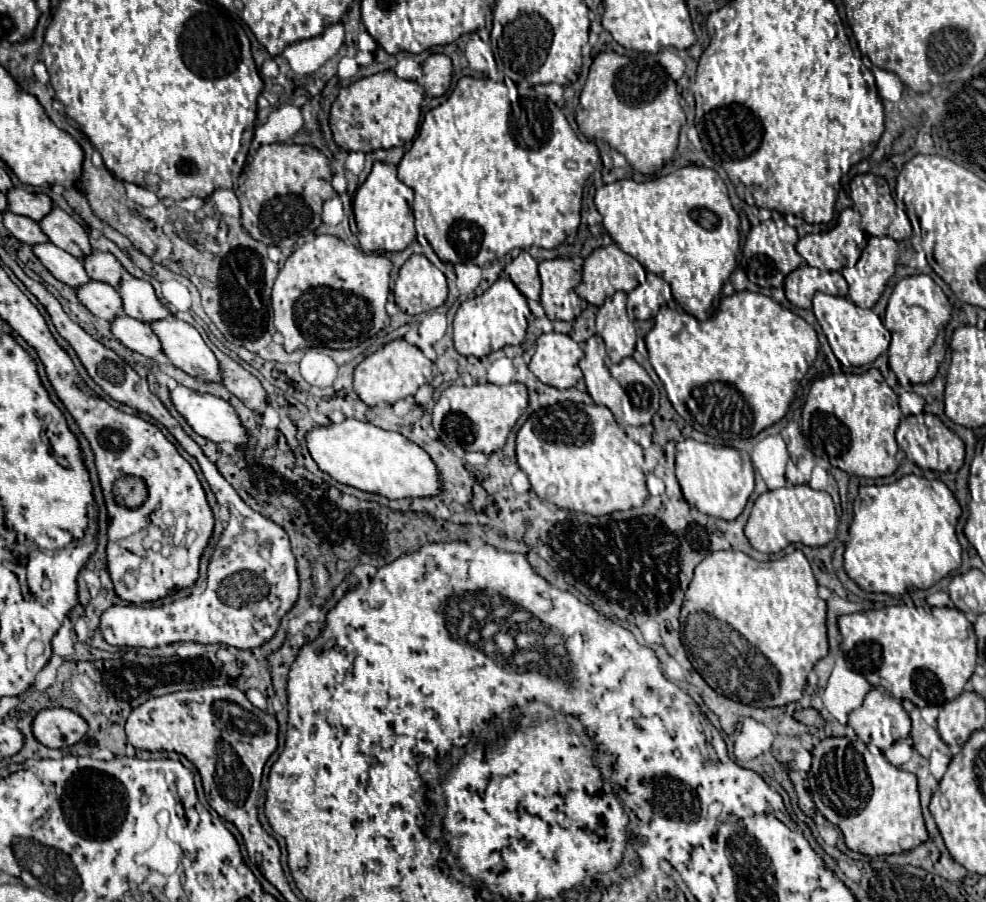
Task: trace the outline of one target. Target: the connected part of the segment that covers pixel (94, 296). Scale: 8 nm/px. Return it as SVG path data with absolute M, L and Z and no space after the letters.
M90 280L76 288L78 300L96 316L110 322L114 312L122 312L122 300L118 300L118 292L106 282Z

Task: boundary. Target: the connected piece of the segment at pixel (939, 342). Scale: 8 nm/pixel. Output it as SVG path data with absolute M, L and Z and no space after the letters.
M926 274L906 276L894 286L886 306L883 323L892 334L888 346L888 364L902 386L930 382L937 375L946 353L944 337L938 336L938 332L948 322L950 322L950 302L942 292L942 288L930 276Z

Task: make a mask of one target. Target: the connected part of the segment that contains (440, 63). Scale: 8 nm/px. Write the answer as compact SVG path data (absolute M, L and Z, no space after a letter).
M432 54L422 64L424 90L428 96L444 96L452 84L452 60L444 54Z

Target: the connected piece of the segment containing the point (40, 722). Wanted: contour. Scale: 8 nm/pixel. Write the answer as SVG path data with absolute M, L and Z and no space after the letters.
M68 708L40 710L32 722L34 738L48 748L74 746L86 732L86 720Z

